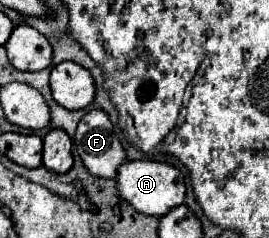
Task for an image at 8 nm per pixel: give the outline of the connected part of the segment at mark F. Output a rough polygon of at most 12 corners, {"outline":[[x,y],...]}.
{"outline":[[103,111],[75,131],[75,153],[91,175],[113,179],[125,161]]}

